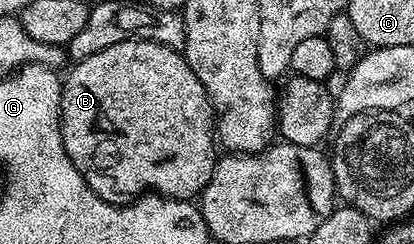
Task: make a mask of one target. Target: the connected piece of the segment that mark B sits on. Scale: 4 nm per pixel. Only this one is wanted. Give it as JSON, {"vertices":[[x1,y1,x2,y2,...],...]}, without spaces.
{"vertices":[[128,40,107,46,107,50,99,50,99,54,91,54,91,58,76,61,72,67,69,77,66,75,61,85,61,137,73,165,86,174,94,172,97,176,106,176,113,183,114,190,122,192,125,198,156,194,170,196,172,200,192,201,200,197,219,159,218,145,215,143,215,113,207,90,203,90,203,82,199,82,195,70,191,70,184,55,176,48,168,48,150,40]]}

